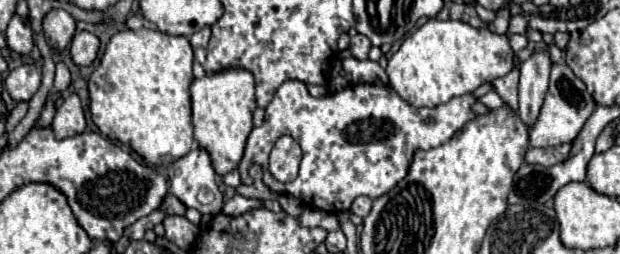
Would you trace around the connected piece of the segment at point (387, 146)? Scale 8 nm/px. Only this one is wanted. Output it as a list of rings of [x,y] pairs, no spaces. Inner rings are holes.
[[[286,80],[274,94],[272,102],[266,106],[266,118],[262,122],[262,126],[254,128],[248,136],[246,142],[246,150],[242,156],[242,162],[238,166],[240,174],[242,174],[242,182],[244,184],[252,184],[252,178],[248,174],[248,168],[252,162],[260,164],[264,170],[264,184],[278,194],[290,194],[294,198],[298,198],[304,206],[326,206],[320,210],[326,212],[344,212],[350,208],[350,204],[354,202],[354,198],[358,196],[368,196],[368,198],[380,198],[382,194],[386,194],[388,190],[392,190],[408,172],[410,160],[414,150],[418,148],[436,148],[444,142],[448,142],[468,120],[474,118],[474,114],[470,112],[470,106],[476,102],[476,98],[472,94],[464,94],[458,98],[452,98],[446,104],[440,104],[436,108],[414,108],[408,102],[404,102],[390,86],[376,86],[376,84],[354,84],[354,86],[346,86],[340,92],[332,92],[320,98],[312,98],[306,90],[304,82],[298,80]],[[432,116],[434,122],[426,124],[426,118]],[[280,136],[292,136],[300,148],[302,148],[302,164],[300,164],[300,174],[296,180],[292,182],[278,182],[270,170],[268,170],[268,156],[272,146],[276,144],[276,140]]]

